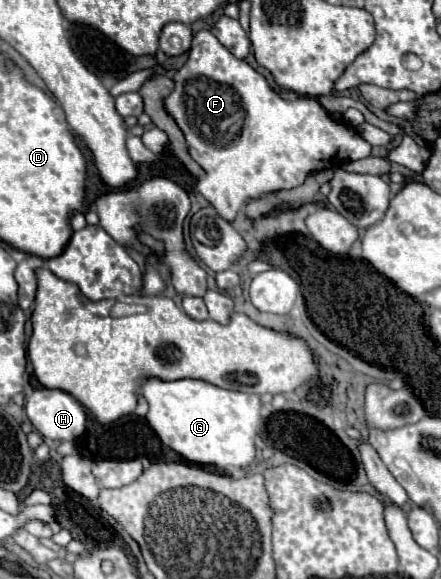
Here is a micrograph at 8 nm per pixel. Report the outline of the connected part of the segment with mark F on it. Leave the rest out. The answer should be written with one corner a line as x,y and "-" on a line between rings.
207,29
195,33
193,37
193,45
191,45
191,53
189,53
189,59
187,63
175,73
175,89
173,93
165,99
165,107
167,111
173,115
173,119
177,121
177,125
181,127
181,131
185,133
185,139
187,139
187,145
189,145
189,153
191,157
205,169
205,177
197,183
197,191
217,209
217,213
225,219
225,221
233,221
239,213
239,209
243,207
243,203
247,203
249,199
253,197
263,197
265,193
271,193
271,191
279,191
279,189
293,189
297,185
301,185
305,181
305,177
311,173
311,171
321,171
321,169
335,169
339,165
343,165
345,161
355,161
355,159
365,159
371,155
371,145
363,139
363,135
359,131
355,131
349,123
345,121
337,121
335,117
331,117
315,97
307,97
307,95
301,95
299,99
295,101
289,101
289,99
283,99
275,93
275,89
267,83
267,79
255,71
245,59
237,59
229,49
225,49

